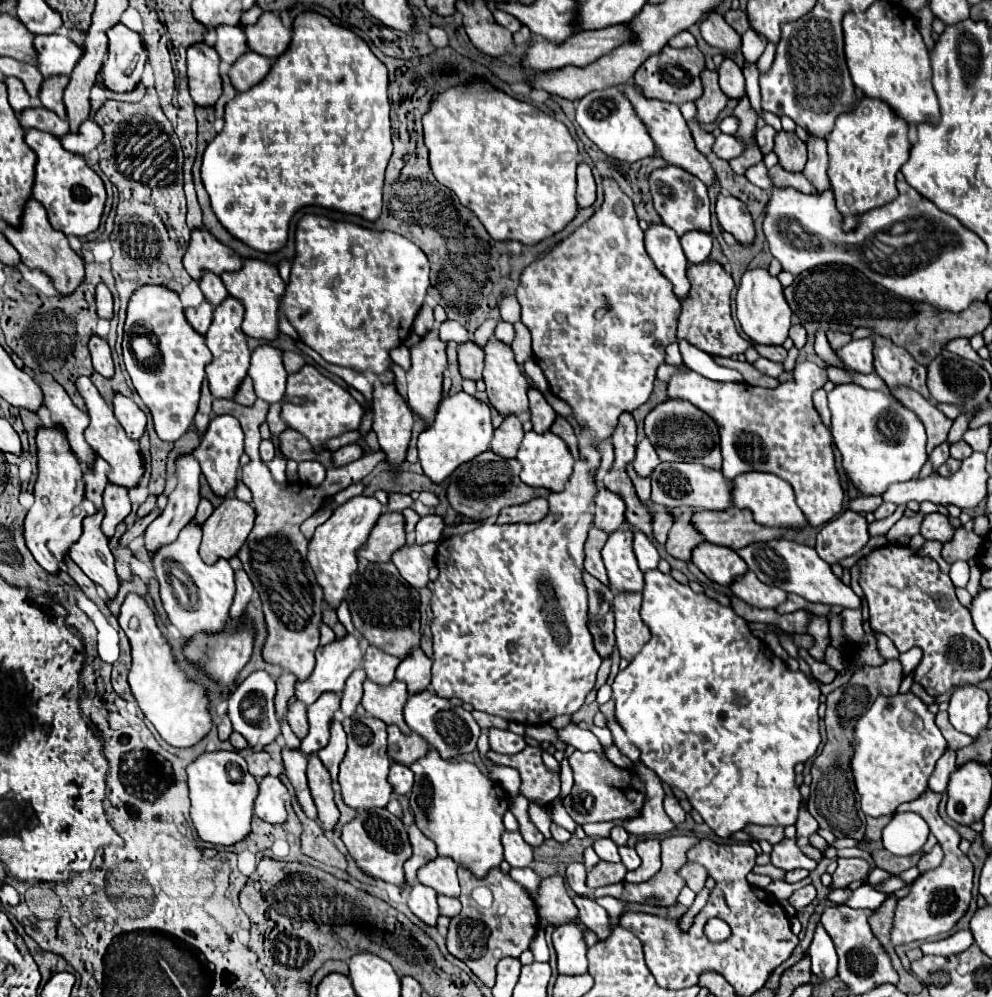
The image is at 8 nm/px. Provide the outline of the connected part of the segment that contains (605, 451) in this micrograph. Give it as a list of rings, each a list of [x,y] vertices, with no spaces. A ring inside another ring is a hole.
[[[599,443],[597,444],[597,450],[601,453],[601,466],[598,473],[598,476],[602,478],[602,476],[608,472],[615,459],[614,448],[611,443]]]

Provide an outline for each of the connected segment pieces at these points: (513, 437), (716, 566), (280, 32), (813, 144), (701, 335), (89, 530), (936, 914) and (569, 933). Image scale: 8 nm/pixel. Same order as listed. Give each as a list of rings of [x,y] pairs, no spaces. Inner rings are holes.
[[[506,417],[502,425],[494,431],[492,439],[492,451],[496,451],[502,457],[516,457],[518,445],[522,443],[524,429],[518,417]]]
[[[700,543],[692,551],[694,565],[712,581],[718,585],[730,585],[736,577],[742,577],[748,569],[742,557],[722,545],[714,543]]]
[[[270,11],[262,13],[254,25],[246,25],[242,29],[248,39],[248,49],[270,59],[282,55],[288,49],[292,39],[290,29],[284,27],[284,23],[276,13]]]
[[[808,133],[808,163],[804,167],[806,177],[814,183],[814,191],[824,191],[830,187],[826,169],[828,169],[828,153],[826,153],[826,139],[814,137]]]
[[[706,259],[702,261],[702,265],[688,265],[688,279],[692,283],[692,289],[680,301],[682,313],[678,317],[678,339],[686,339],[698,349],[710,355],[722,355],[722,357],[740,355],[748,347],[754,347],[750,339],[740,337],[732,319],[732,309],[730,309],[730,297],[734,289],[732,275],[720,263]]]
[[[104,509],[84,519],[82,535],[70,547],[68,555],[94,583],[108,591],[108,597],[114,597],[120,587],[120,579],[114,571],[114,557],[108,549],[108,537],[100,529],[102,517]]]
[[[928,789],[920,799],[914,799],[910,803],[898,807],[898,811],[914,811],[926,819],[926,823],[930,825],[930,831],[936,835],[938,843],[944,847],[944,861],[940,863],[940,867],[922,873],[914,881],[914,887],[910,889],[910,893],[898,901],[898,905],[894,909],[894,925],[890,931],[892,947],[906,945],[916,939],[928,939],[930,935],[948,933],[958,923],[958,919],[966,913],[966,909],[970,905],[972,863],[958,847],[960,835],[950,825],[946,825],[944,819],[938,815],[940,799],[942,799],[940,793],[934,793]]]
[[[566,923],[556,927],[552,933],[552,943],[558,953],[558,973],[560,975],[582,975],[588,973],[586,943],[582,929],[576,923]]]

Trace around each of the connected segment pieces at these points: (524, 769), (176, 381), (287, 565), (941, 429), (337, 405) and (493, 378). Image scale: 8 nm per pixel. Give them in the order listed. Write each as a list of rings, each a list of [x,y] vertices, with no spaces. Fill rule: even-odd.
[[[530,745],[526,749],[522,749],[522,753],[516,753],[516,755],[488,753],[488,757],[494,763],[508,765],[508,767],[514,767],[520,771],[520,777],[522,777],[520,793],[526,799],[548,805],[560,793],[560,777],[550,773],[544,767],[540,755],[542,755],[542,751],[538,747],[530,747]]]
[[[142,285],[138,287],[128,303],[126,311],[126,325],[124,325],[124,365],[126,371],[142,399],[142,403],[150,409],[154,429],[160,439],[164,441],[176,441],[180,439],[198,409],[198,397],[200,397],[200,385],[204,381],[204,367],[210,363],[212,353],[206,347],[206,341],[200,333],[194,333],[194,327],[188,325],[184,307],[176,291],[170,291],[170,287],[162,285]],[[136,329],[144,329],[156,335],[158,339],[158,363],[146,365],[138,361],[134,355],[130,341]]]
[[[216,399],[212,403],[212,413],[222,415],[230,413],[234,415],[242,431],[246,435],[244,439],[244,451],[250,457],[250,463],[242,467],[242,481],[250,487],[254,495],[254,509],[256,509],[256,521],[254,529],[250,531],[250,537],[238,551],[238,559],[244,565],[244,571],[248,573],[250,581],[260,593],[262,609],[266,615],[268,625],[268,639],[264,645],[264,661],[282,665],[282,669],[294,669],[296,677],[304,675],[314,669],[314,651],[320,645],[320,623],[322,623],[322,587],[318,585],[314,577],[314,569],[310,569],[310,563],[306,561],[308,553],[308,541],[300,533],[300,525],[324,503],[326,495],[334,495],[348,485],[354,485],[362,481],[376,465],[385,459],[385,453],[378,450],[376,453],[366,453],[362,459],[352,461],[350,465],[334,467],[330,461],[326,465],[326,481],[318,487],[310,487],[306,483],[284,483],[278,485],[270,477],[270,469],[266,463],[262,463],[258,455],[260,445],[260,433],[258,427],[266,419],[268,403],[262,399],[256,399],[254,405],[238,405],[230,399]]]
[[[892,389],[892,393],[900,399],[902,405],[906,405],[910,411],[918,415],[918,419],[926,427],[928,435],[928,447],[936,447],[948,439],[948,433],[952,427],[952,420],[944,417],[942,411],[936,409],[936,405],[922,395],[918,395],[912,389]]]
[[[304,365],[300,371],[288,375],[288,385],[286,385],[280,417],[286,421],[290,429],[298,431],[310,441],[310,445],[314,447],[314,453],[322,453],[326,451],[326,443],[330,439],[340,437],[346,431],[358,429],[364,417],[364,409],[346,389],[342,389],[338,383],[322,375],[314,365]],[[290,397],[306,397],[306,403],[294,405],[288,401]]]
[[[492,337],[484,345],[484,353],[484,383],[490,405],[504,415],[520,415],[528,411],[528,381],[514,359],[512,347]]]

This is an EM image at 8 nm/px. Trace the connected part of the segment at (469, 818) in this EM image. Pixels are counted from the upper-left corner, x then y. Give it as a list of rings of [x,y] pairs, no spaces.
[[[434,749],[412,763],[410,769],[416,775],[410,807],[418,829],[436,843],[438,855],[454,859],[456,865],[470,869],[478,879],[486,877],[490,869],[504,861],[502,833],[506,829],[502,817],[508,809],[506,793],[490,777],[482,775],[476,765],[444,761]]]

